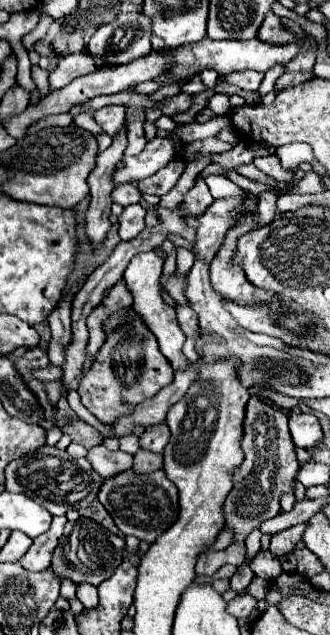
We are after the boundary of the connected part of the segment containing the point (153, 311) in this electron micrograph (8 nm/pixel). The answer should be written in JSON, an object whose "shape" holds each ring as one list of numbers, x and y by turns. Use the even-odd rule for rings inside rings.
{"shape":[[144,252,144,254,136,254,126,272,124,272,124,280,128,284,128,290,134,296,134,310,138,310,138,314,142,314,142,320,146,322,146,326,154,332,162,354,168,358,168,362,172,364,174,370,186,370,186,366,190,364,188,358,182,354,182,346,184,346,184,332,180,330,178,322,176,322,176,310,172,306,168,306,162,298,162,286,160,286,160,274,162,274,162,264,164,260,156,254,156,252]]}

